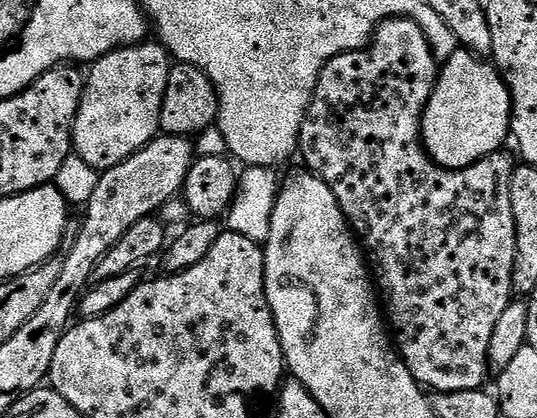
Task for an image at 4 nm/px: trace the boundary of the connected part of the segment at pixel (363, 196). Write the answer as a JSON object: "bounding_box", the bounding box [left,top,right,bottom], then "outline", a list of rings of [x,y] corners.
{"bounding_box":[299,18,516,393],"outline":[[[393,18],[383,20],[375,32],[372,42],[367,48],[359,52],[347,52],[330,62],[322,70],[308,107],[306,118],[300,127],[299,155],[304,155],[308,163],[307,171],[326,182],[338,198],[338,206],[344,211],[348,219],[348,227],[358,237],[366,263],[374,277],[375,287],[382,297],[382,312],[390,325],[390,339],[400,354],[400,359],[410,370],[410,374],[425,389],[433,393],[457,392],[458,390],[483,389],[484,379],[489,379],[488,351],[490,337],[494,335],[494,325],[498,323],[500,315],[506,311],[506,306],[514,299],[512,291],[512,275],[516,261],[516,223],[514,222],[514,206],[510,186],[514,163],[507,156],[507,151],[501,150],[488,155],[486,162],[472,165],[471,168],[444,168],[428,155],[422,139],[422,125],[424,122],[424,108],[428,99],[436,88],[438,75],[438,61],[426,34],[413,20],[407,18]]]}

